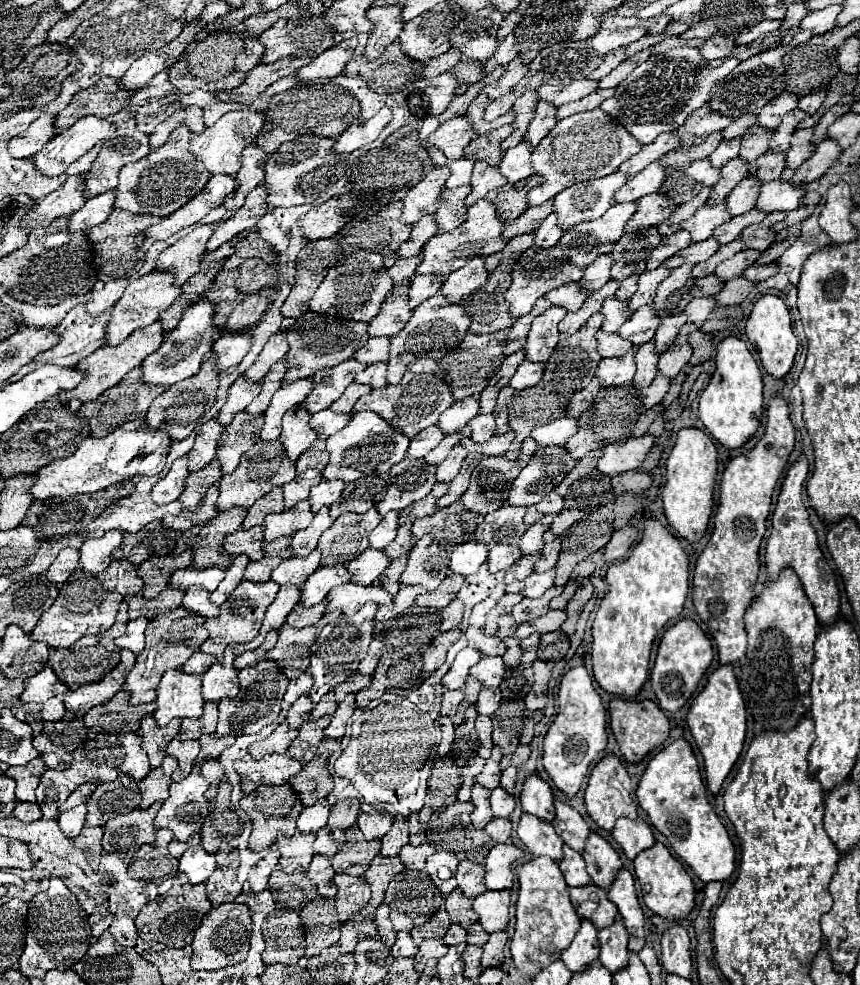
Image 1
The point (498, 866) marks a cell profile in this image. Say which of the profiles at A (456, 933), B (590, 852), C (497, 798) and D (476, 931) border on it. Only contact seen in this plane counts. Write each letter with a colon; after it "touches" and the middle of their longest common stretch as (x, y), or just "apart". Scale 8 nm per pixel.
A: apart
B: apart
C: apart
D: apart

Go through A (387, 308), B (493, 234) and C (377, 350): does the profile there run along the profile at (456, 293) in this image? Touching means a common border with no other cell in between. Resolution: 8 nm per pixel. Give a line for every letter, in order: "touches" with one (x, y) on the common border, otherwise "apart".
A: apart
B: touches (465, 264)
C: apart

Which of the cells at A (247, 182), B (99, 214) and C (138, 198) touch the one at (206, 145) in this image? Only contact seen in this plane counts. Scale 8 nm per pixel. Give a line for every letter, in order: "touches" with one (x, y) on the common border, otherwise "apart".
A: touches (240, 157)
B: apart
C: touches (193, 154)

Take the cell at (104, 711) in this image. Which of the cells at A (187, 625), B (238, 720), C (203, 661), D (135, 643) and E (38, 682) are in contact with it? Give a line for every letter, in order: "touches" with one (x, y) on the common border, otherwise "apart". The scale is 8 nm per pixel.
A: touches (128, 695)
B: apart
C: apart
D: apart
E: apart

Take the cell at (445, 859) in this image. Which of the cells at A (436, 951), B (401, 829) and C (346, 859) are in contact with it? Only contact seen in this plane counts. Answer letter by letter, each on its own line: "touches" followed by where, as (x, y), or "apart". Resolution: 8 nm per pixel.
A: apart
B: apart
C: apart

